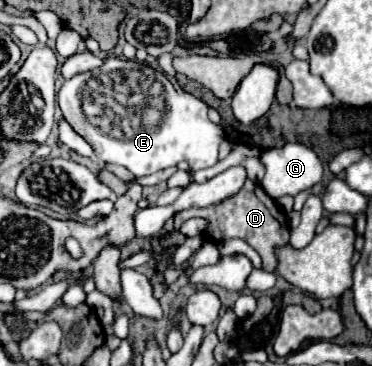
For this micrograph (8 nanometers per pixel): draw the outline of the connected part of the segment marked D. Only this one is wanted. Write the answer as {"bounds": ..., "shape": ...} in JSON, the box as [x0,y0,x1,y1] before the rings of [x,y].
{"bounds":[175,181,289,271],"shape":[[[247,181],[243,185],[243,189],[239,193],[235,193],[235,197],[227,197],[227,201],[221,201],[219,205],[179,211],[175,215],[175,229],[179,229],[187,219],[193,219],[193,217],[203,217],[207,221],[203,237],[209,241],[221,243],[221,241],[237,237],[237,239],[243,239],[245,243],[249,243],[259,253],[265,271],[275,271],[275,267],[277,267],[275,249],[289,243],[287,217],[283,215],[279,205],[271,197],[267,197],[267,193],[263,193],[261,185],[257,185],[253,181]]]}

